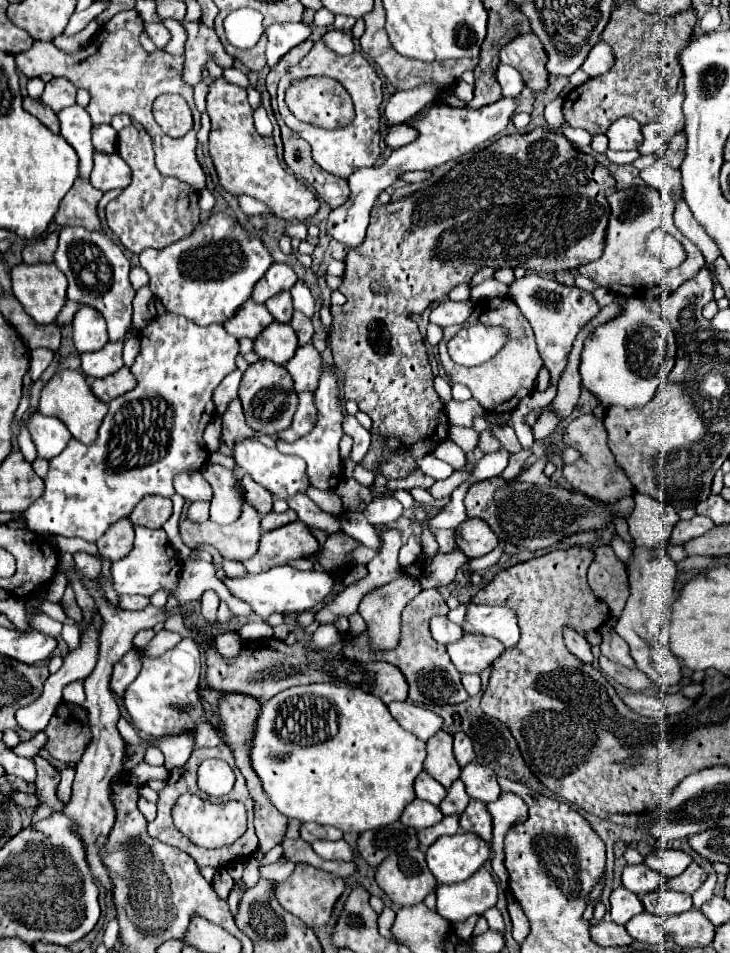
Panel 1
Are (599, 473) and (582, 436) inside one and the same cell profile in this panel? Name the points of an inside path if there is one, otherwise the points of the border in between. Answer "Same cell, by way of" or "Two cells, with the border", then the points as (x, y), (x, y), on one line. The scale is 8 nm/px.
Same cell, by way of (594, 455)

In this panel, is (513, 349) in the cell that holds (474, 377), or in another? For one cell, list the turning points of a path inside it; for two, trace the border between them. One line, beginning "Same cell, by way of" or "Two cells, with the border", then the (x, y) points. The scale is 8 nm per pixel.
Same cell, by way of (502, 379)

